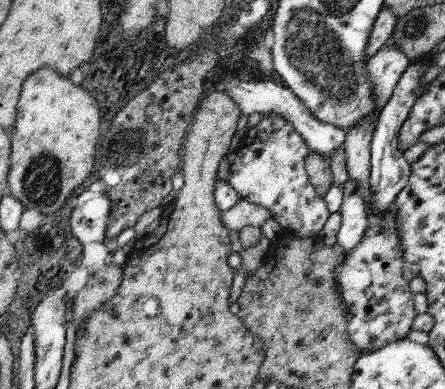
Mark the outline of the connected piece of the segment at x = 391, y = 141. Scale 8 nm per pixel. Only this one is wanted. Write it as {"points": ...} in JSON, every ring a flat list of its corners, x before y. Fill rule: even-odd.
{"points":[[429,61,410,62,407,69,398,79,392,96,385,102,377,116,377,124,373,132,371,144,372,167,370,173,371,203,375,213,387,213,394,206,397,194,408,184,411,177,411,164,405,159,403,152,397,147,399,143,400,127,407,119,413,104,417,101,417,92,421,89,421,82]]}

